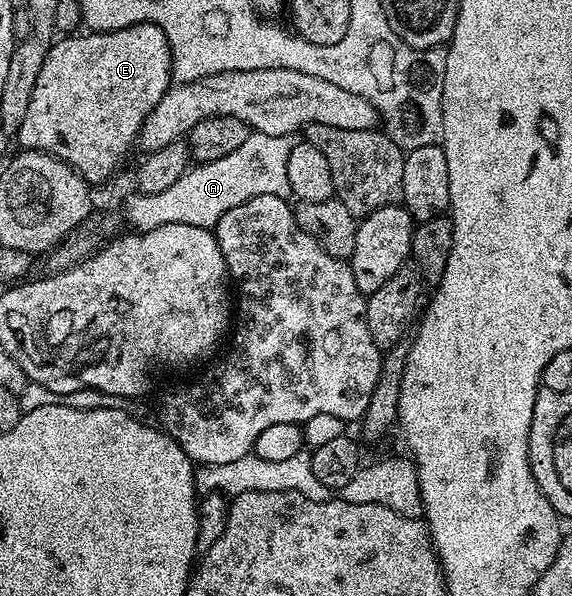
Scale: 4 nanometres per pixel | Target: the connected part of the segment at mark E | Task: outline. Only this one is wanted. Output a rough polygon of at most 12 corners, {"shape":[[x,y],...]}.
{"shape":[[147,22],[59,37],[16,142],[108,181],[170,89]]}

